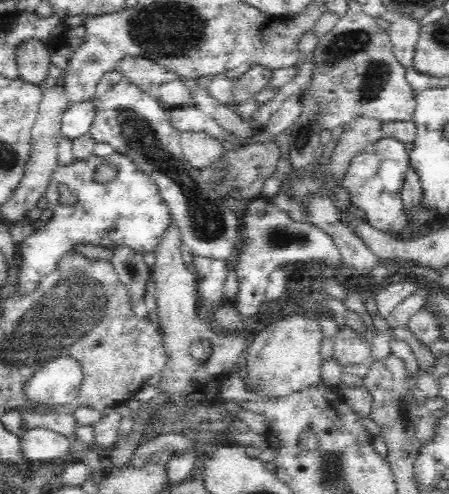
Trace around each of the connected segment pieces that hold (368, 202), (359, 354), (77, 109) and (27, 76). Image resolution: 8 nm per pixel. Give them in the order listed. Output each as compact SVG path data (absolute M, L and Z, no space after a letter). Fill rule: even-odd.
M384 136L351 158L341 186L350 194L352 204L364 211L365 222L375 230L397 235L407 226L408 217L401 196L408 168L409 154L404 144Z
M334 328L333 352L330 358L338 364L346 366L358 366L368 363L370 359L371 340L357 334L352 328Z
M92 100L71 104L62 117L61 136L74 140L78 136L89 134L95 116L96 108Z
M26 40L16 50L19 78L30 84L42 83L48 73L51 50L41 40Z

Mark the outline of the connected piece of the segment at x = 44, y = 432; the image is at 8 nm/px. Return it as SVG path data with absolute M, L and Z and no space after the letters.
M28 429L19 434L19 439L24 457L37 465L48 461L74 459L68 451L74 439L66 438L51 429Z

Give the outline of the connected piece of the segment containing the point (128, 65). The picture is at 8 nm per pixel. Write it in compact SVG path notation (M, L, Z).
M124 56L117 66L128 81L151 94L155 94L161 84L170 82L175 75L157 62L140 56Z

